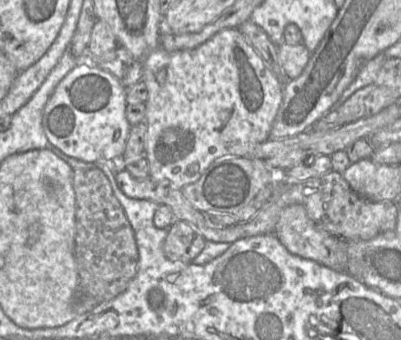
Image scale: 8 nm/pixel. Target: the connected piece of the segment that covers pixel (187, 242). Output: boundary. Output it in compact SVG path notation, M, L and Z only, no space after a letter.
M175 220L168 229L163 250L175 262L190 263L205 247L206 239L189 223Z

